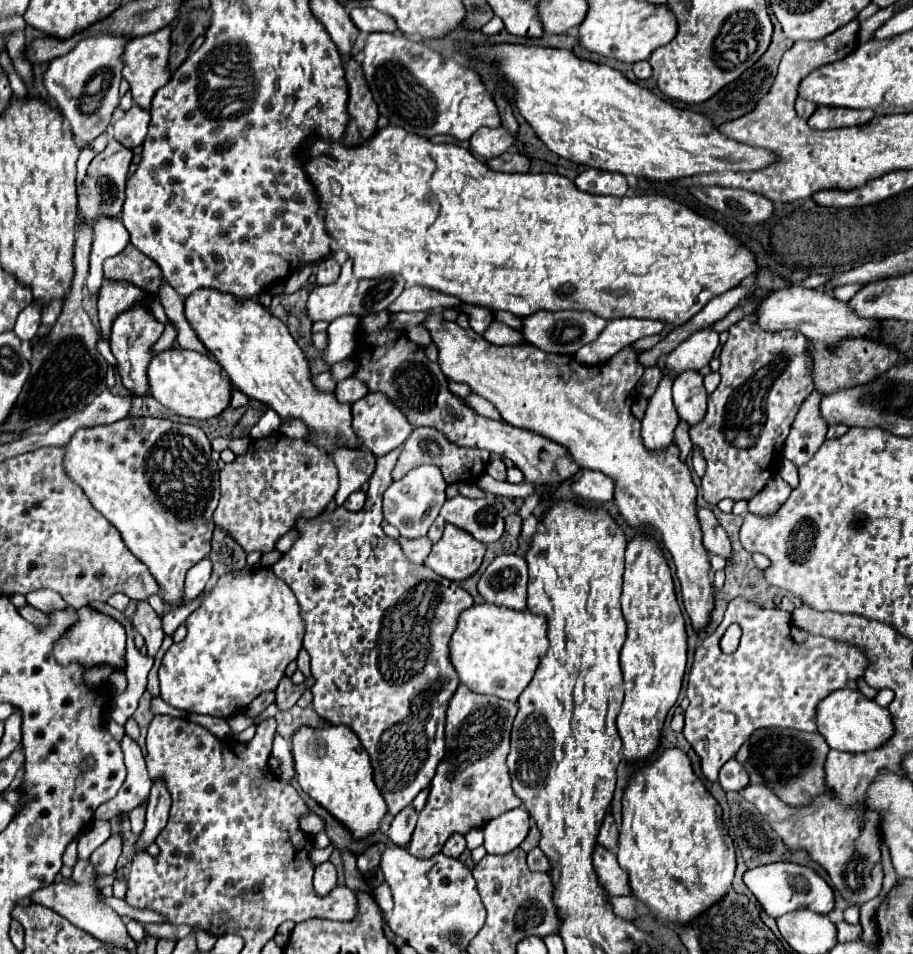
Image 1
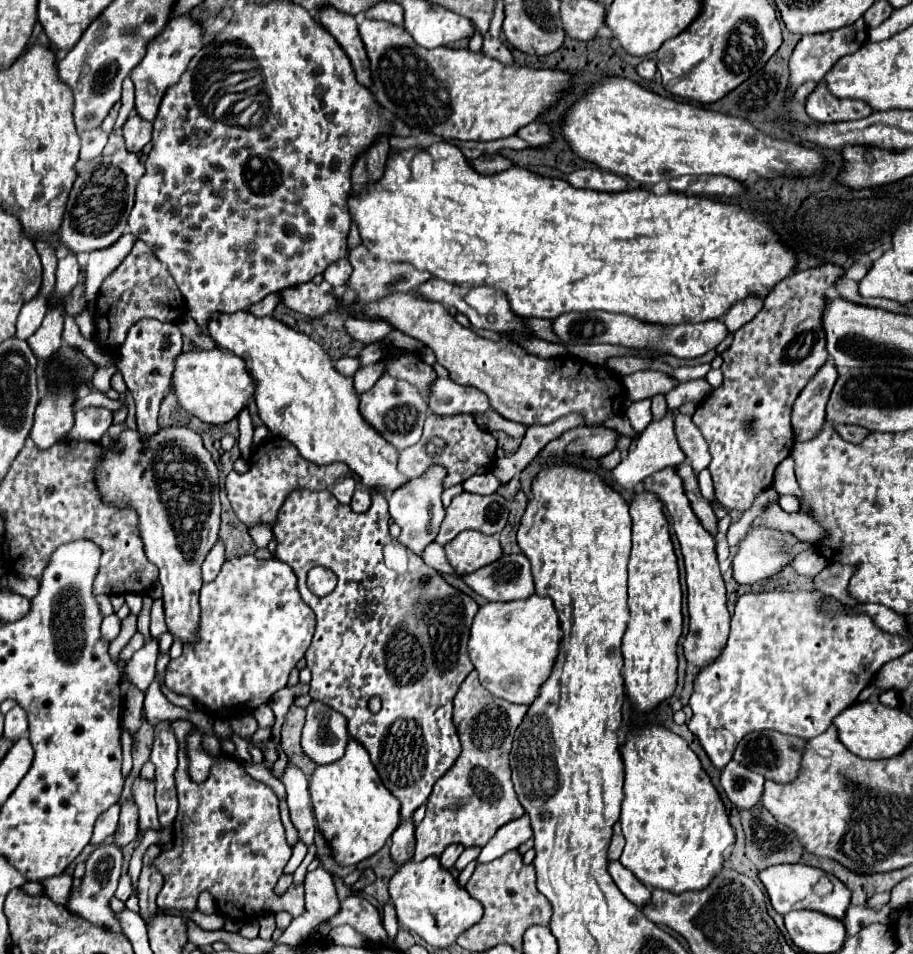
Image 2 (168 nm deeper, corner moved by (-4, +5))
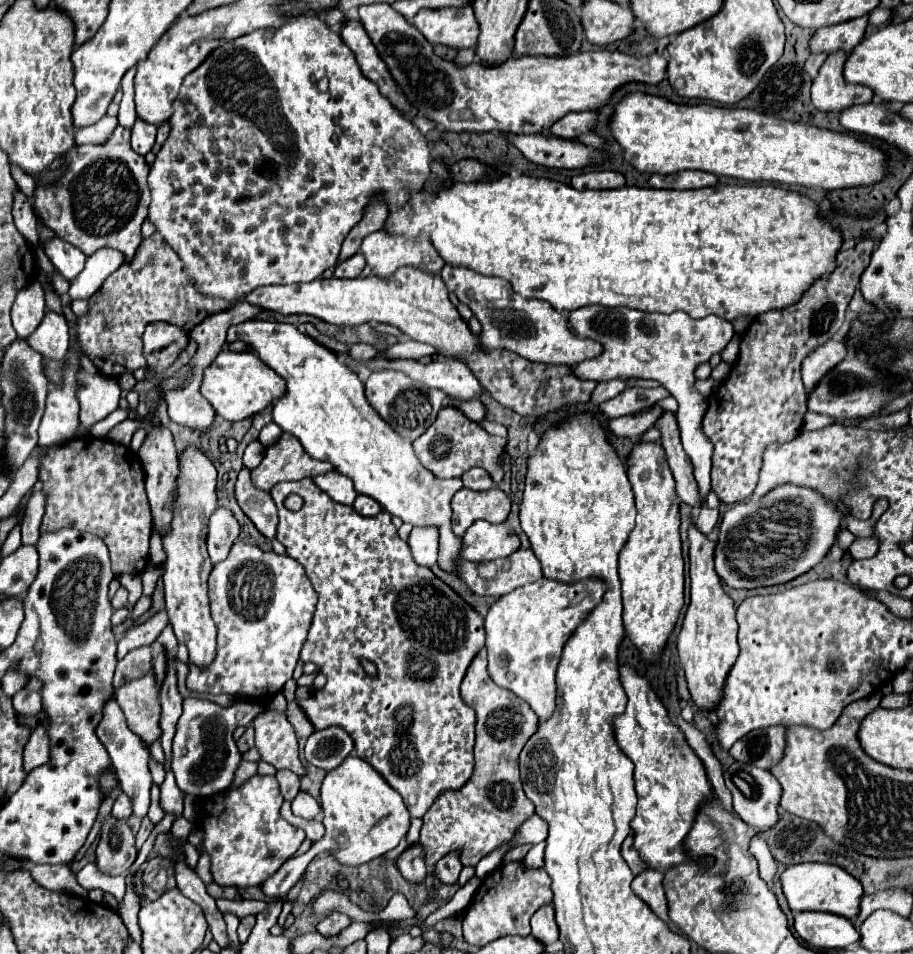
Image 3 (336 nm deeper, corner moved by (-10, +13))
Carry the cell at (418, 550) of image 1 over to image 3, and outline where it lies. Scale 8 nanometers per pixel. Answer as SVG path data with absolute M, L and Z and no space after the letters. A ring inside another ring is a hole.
M519 548L507 558L497 560L497 574L491 580L485 580L477 574L477 564L463 560L459 564L459 578L479 596L503 596L511 590L535 582L543 576L541 564L531 550Z

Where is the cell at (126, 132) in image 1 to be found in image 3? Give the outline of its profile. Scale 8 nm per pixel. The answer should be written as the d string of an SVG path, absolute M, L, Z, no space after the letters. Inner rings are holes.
M137 120L133 130L131 130L131 146L137 154L147 154L151 152L153 144L155 144L155 132L157 132L157 126L153 124L147 124L143 120Z

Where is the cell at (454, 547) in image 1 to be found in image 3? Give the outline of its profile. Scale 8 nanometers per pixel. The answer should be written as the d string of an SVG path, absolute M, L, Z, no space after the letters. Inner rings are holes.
M473 522L465 536L461 556L471 562L487 562L497 558L507 558L519 548L517 534L507 524Z

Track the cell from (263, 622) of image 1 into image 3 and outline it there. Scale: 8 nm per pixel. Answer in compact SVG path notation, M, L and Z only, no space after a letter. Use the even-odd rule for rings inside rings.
M237 540L225 560L209 574L211 616L219 628L217 658L207 670L189 664L187 686L195 692L231 694L255 702L273 698L293 676L305 644L317 594L297 560L263 552L255 544Z

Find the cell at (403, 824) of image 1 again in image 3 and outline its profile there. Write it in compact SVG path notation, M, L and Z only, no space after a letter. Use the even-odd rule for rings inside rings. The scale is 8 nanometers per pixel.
M415 844L415 846L409 846L407 850L403 850L397 858L397 868L401 870L401 874L413 882L413 884L423 884L425 878L427 878L427 864L425 864L425 854L423 854L423 848L421 844Z

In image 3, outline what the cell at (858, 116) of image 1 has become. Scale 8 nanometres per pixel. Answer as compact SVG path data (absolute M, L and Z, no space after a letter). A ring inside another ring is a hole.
M837 50L827 56L823 62L815 84L811 86L811 100L817 110L823 112L841 112L855 104L867 104L873 98L873 90L861 84L849 84L843 78L843 64L847 54Z

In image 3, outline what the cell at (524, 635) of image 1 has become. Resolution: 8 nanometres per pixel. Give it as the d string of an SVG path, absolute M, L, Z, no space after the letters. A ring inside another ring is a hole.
M593 576L575 584L539 578L537 582L525 584L511 594L501 596L485 616L485 646L489 652L491 678L501 688L511 690L521 700L525 700L541 722L551 718L551 712L555 712L555 670L561 658L561 650L575 628L603 600L605 590L607 584Z

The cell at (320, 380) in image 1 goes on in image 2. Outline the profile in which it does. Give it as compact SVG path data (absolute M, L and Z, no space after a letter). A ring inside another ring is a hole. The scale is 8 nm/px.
M343 356L343 358L339 358L339 360L335 362L335 368L337 368L343 376L353 376L353 374L357 372L357 368L359 368L359 360L357 360L357 358L347 358L347 356Z

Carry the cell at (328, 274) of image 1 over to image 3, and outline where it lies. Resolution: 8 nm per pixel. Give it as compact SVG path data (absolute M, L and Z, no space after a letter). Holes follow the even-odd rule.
M357 252L355 256L347 258L345 262L339 262L337 264L337 270L335 270L335 278L357 278L365 268L365 260L363 256Z

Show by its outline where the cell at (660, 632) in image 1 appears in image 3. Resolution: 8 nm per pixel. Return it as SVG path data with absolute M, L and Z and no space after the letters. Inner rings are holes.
M637 442L627 458L627 474L635 492L637 524L627 538L625 548L619 552L619 580L623 592L623 626L631 642L637 646L645 660L659 658L669 634L675 628L679 612L683 608L683 556L679 538L679 500L675 494L675 480L667 466L663 448L649 448L647 442Z

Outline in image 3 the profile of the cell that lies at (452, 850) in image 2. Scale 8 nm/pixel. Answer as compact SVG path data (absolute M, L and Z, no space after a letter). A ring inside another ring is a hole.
M451 852L451 854L443 856L443 858L435 864L433 872L435 872L435 878L437 878L441 884L455 884L455 882L459 880L461 868L463 868L463 866L461 866L461 862L459 862L457 852Z

